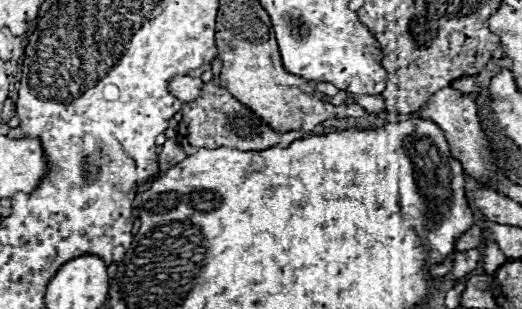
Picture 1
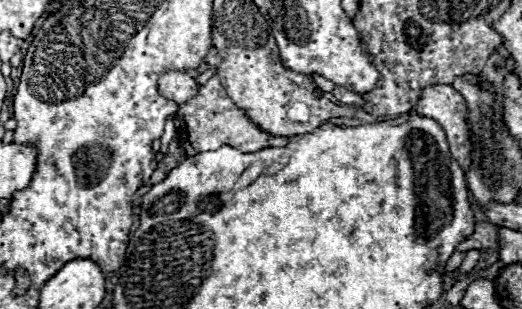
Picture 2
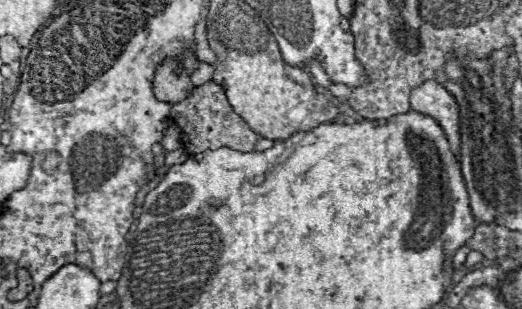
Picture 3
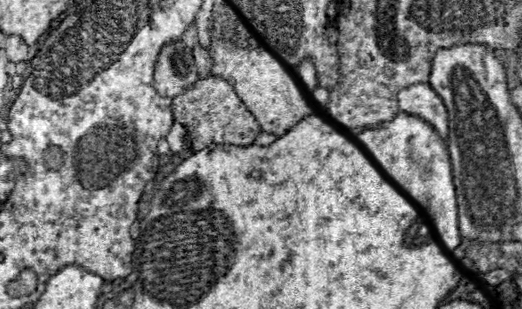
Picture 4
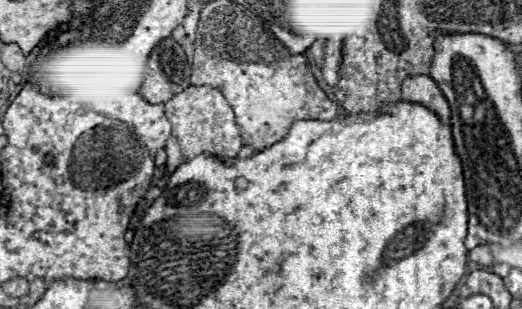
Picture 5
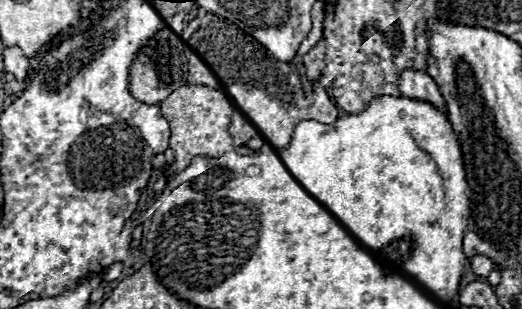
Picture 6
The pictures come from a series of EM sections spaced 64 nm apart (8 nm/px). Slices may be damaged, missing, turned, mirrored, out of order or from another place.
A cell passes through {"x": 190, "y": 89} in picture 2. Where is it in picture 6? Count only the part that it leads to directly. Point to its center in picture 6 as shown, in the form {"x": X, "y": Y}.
{"x": 163, "y": 66}

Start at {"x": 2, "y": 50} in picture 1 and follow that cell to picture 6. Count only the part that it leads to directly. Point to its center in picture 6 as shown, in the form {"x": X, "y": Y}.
{"x": 15, "y": 62}

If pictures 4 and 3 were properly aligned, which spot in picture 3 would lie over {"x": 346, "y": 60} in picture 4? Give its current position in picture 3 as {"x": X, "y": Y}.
{"x": 355, "y": 52}

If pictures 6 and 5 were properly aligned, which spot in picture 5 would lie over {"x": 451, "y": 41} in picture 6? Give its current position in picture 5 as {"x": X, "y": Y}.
{"x": 447, "y": 42}

